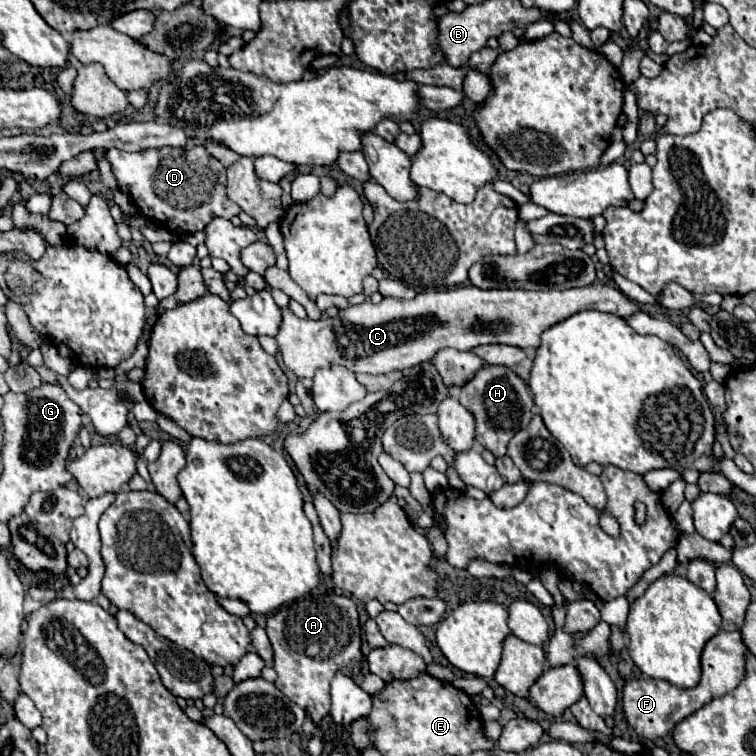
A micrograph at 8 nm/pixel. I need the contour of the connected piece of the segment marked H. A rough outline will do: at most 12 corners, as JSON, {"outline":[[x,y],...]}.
{"outline":[[484,365],[458,399],[476,419],[476,441],[506,455],[532,419],[528,383]]}

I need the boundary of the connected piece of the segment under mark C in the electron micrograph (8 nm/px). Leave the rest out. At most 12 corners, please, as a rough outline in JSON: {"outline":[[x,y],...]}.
{"outline":[[604,283],[426,289],[298,319],[272,291],[298,377],[390,373],[440,349],[536,349],[596,309],[642,311]]}

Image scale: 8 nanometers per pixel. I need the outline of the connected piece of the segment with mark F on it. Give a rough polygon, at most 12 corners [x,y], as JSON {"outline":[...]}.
{"outline":[[718,631],[702,651],[702,677],[682,689],[626,679],[622,711],[644,739],[744,679],[738,631]]}

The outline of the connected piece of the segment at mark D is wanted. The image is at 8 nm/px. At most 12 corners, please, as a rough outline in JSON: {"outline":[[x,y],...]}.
{"outline":[[204,145],[106,159],[144,217],[194,233],[242,209]]}

